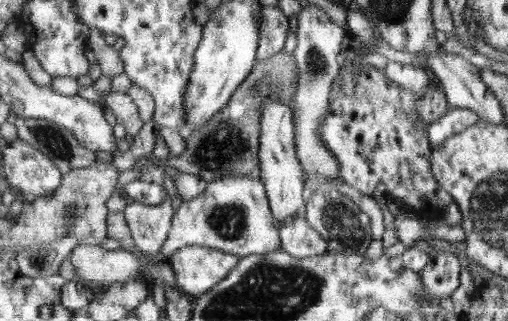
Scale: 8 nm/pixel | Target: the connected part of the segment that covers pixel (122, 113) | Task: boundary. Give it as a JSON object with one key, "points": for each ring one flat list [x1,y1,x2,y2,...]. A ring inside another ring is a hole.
{"points":[[115,90,108,92,101,104,112,110,117,122,126,128,127,134,133,136,141,132,143,120,139,116,139,108,127,93]]}

